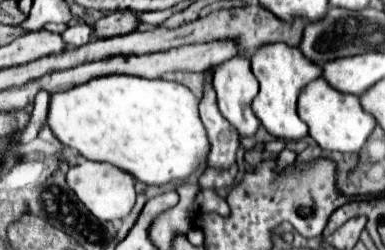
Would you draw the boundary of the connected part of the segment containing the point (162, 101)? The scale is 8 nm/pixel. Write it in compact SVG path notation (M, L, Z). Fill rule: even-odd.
M111 74L93 78L71 90L51 94L47 124L63 146L75 148L87 160L115 164L145 184L167 184L171 180L187 178L207 158L209 140L199 120L197 106L199 98L177 82Z

